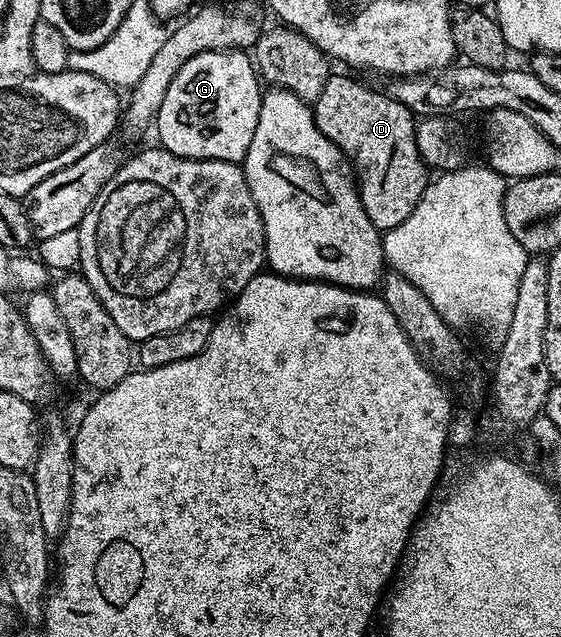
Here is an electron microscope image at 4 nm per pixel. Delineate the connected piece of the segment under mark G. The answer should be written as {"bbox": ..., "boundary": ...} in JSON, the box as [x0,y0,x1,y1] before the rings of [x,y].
{"bbox":[155,50,263,137],"boundary":[[[242,50],[201,52],[176,73],[155,118],[157,137],[249,137],[255,133],[263,96],[261,81],[252,58]]]}

